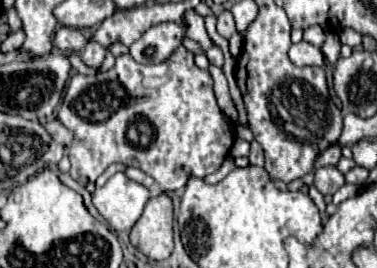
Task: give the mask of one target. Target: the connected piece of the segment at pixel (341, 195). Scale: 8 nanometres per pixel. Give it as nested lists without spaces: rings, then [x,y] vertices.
[[[345,183],[336,193],[332,196],[332,203],[339,205],[341,202],[352,198],[358,194],[358,187],[353,184]]]

